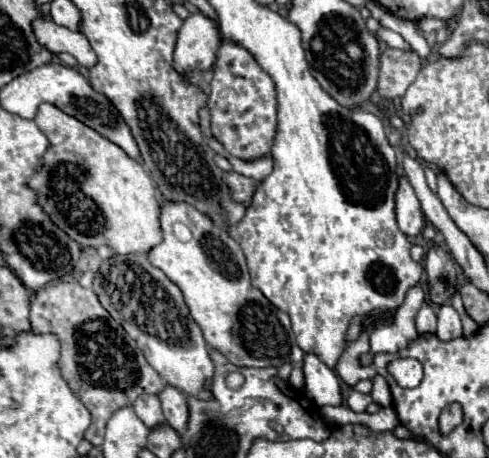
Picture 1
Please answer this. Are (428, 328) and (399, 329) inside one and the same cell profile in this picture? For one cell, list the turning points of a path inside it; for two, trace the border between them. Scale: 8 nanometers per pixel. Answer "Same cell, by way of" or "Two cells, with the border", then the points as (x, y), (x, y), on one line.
Two cells, with the border (419, 335), (418, 329), (416, 328), (416, 316), (418, 315), (418, 312), (420, 311), (422, 304), (426, 301)

